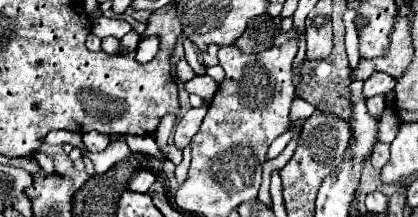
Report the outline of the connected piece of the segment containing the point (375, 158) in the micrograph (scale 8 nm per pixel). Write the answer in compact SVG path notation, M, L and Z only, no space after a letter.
M379 143L379 145L373 149L373 153L371 153L371 163L373 163L373 167L375 167L375 169L381 169L381 167L387 163L387 159L389 159L389 145Z

